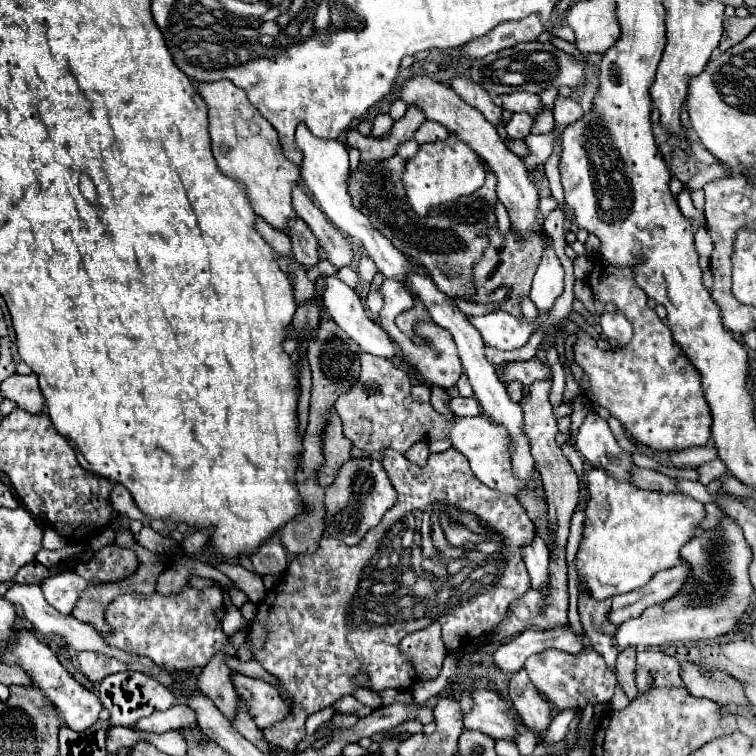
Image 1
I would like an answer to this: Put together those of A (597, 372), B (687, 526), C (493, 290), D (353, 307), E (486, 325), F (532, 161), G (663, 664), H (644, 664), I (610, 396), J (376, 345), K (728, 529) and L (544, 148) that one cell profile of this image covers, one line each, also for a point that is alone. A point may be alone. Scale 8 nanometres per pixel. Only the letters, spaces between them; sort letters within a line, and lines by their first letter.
A I
B
C
D J
E
F L
G H
K

